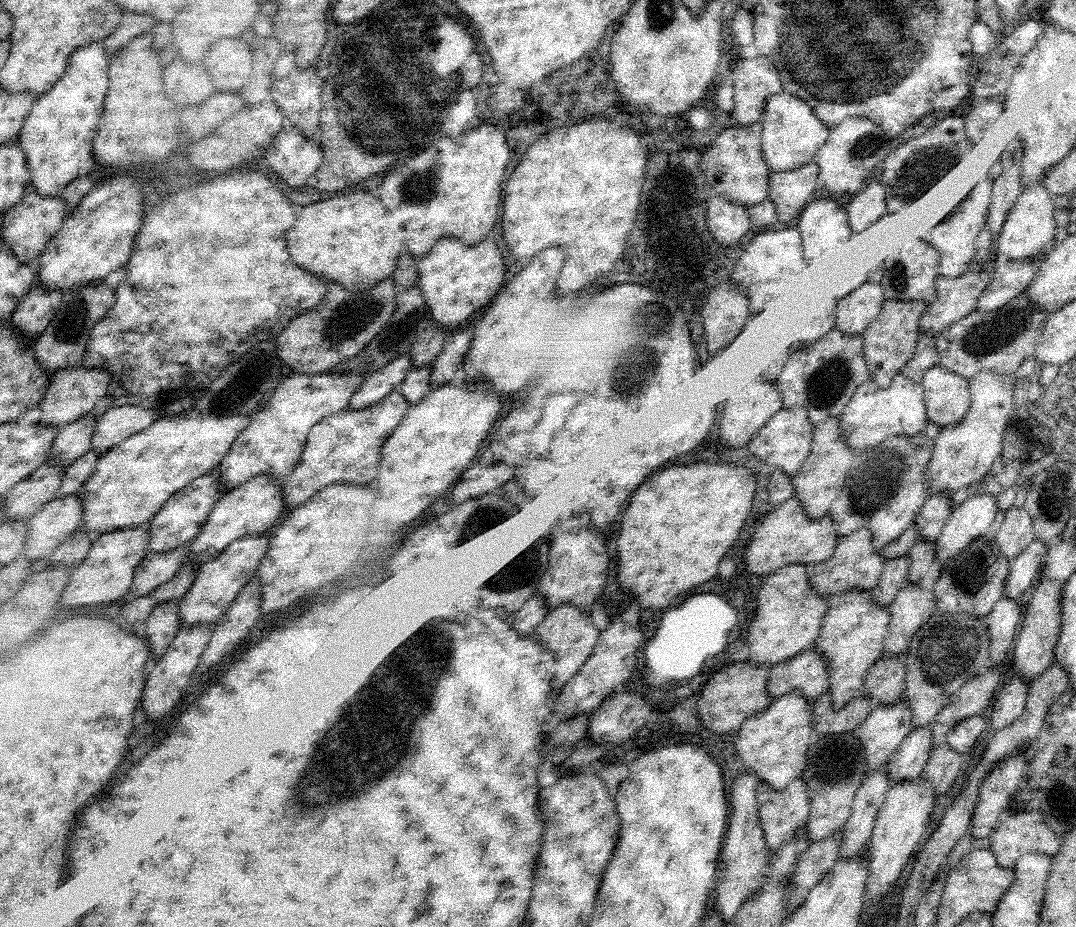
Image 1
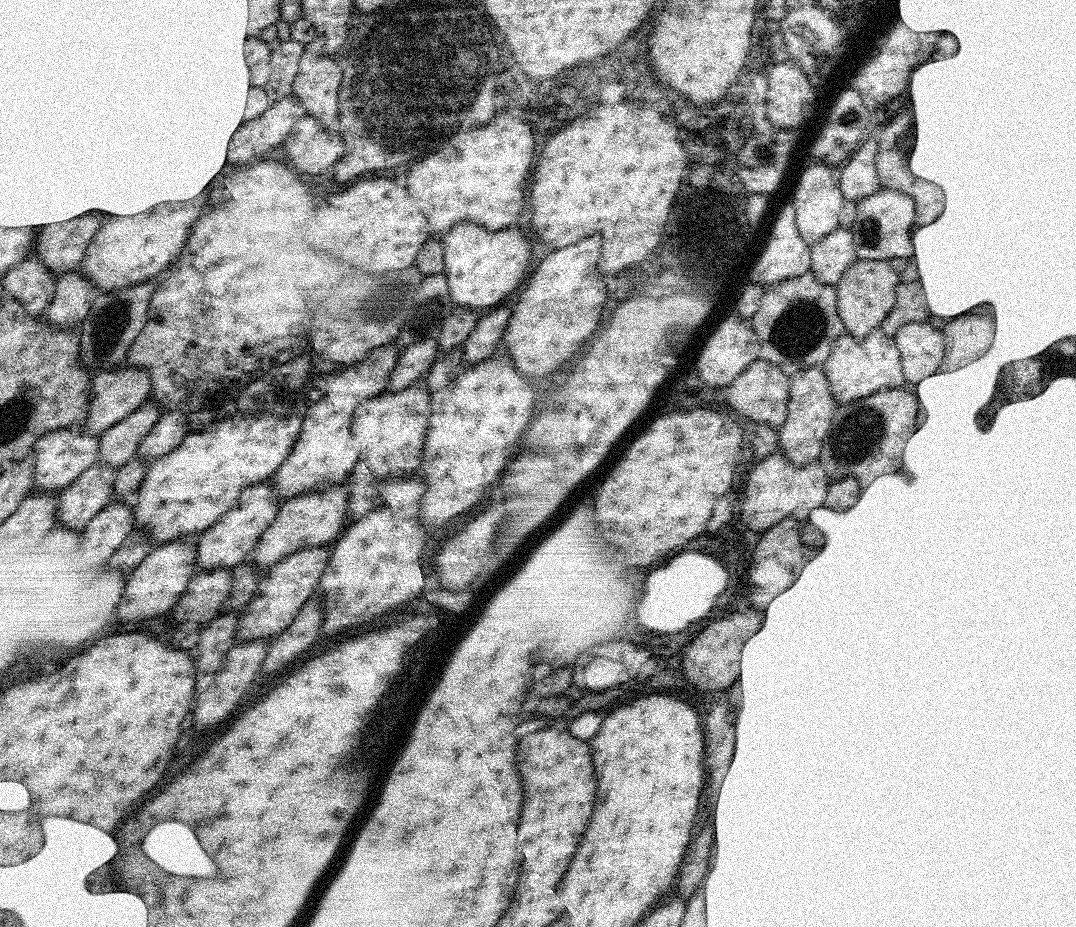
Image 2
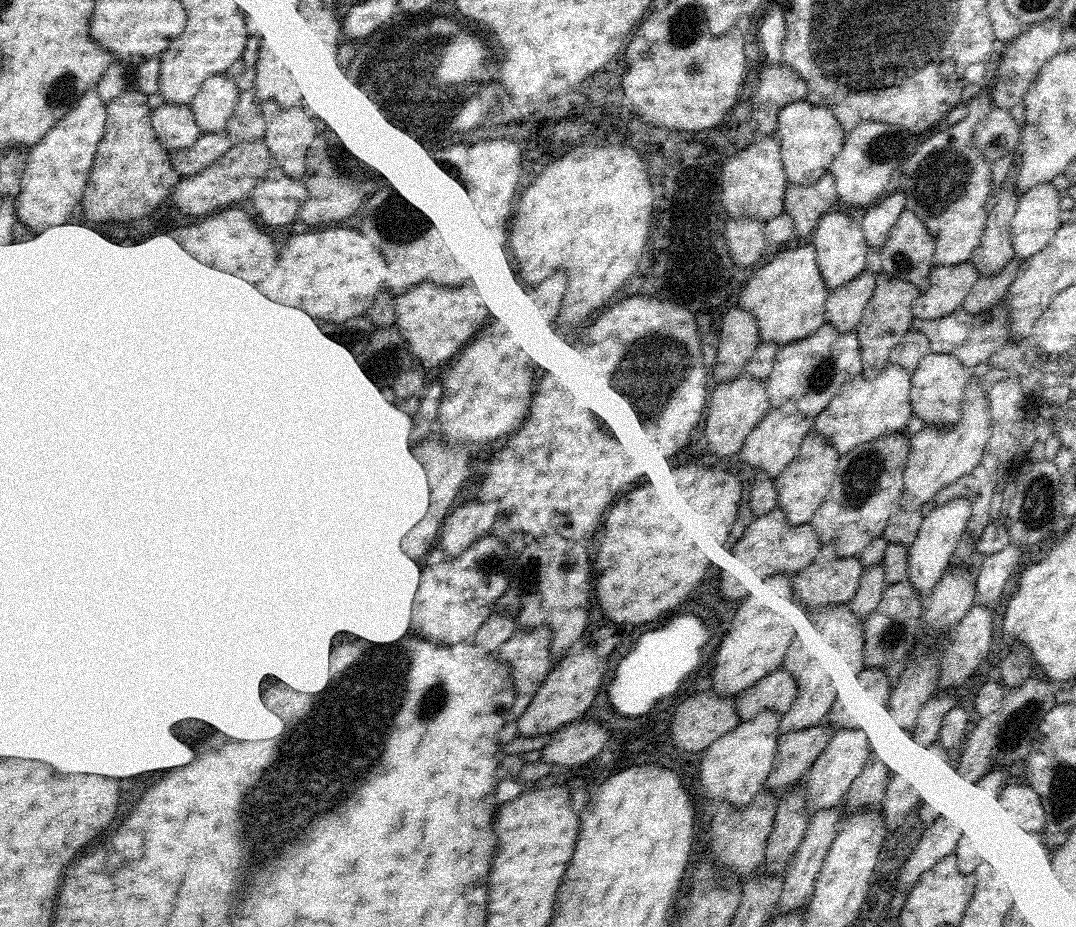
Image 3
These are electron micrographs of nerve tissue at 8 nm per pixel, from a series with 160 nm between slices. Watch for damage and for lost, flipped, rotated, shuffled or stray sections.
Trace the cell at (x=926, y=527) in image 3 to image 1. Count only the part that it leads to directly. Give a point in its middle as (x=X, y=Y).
(x=973, y=519)

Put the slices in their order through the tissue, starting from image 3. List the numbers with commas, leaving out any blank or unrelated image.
3, 1, 2

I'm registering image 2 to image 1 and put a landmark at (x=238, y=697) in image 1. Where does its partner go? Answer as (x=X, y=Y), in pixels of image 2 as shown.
(x=275, y=737)

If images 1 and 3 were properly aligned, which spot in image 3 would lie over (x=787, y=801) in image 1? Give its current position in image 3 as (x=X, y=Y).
(x=762, y=802)

